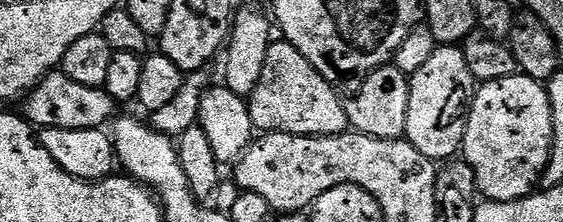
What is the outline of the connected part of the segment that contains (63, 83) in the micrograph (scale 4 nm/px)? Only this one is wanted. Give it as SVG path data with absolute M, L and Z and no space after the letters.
M61 70L50 72L37 87L22 97L22 104L23 119L39 130L45 128L56 128L57 130L103 128L106 120L110 121L117 112L117 105L109 93L103 91L102 88L81 86L81 82L73 82L73 78L69 78Z

